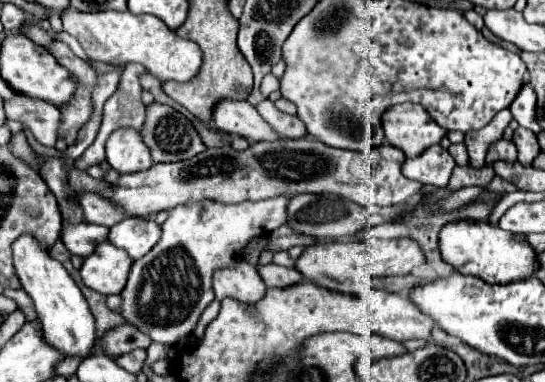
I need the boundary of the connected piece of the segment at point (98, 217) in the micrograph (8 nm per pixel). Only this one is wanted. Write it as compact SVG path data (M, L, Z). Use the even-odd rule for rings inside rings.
M80 192L80 206L84 210L84 220L92 222L92 224L110 228L116 222L126 218L126 214L118 206L108 204L108 200L104 200L102 196L98 196L94 192Z

